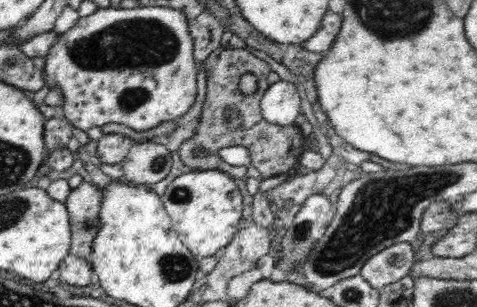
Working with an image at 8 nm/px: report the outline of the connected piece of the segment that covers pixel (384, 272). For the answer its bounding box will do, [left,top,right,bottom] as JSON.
[361,243,415,289]

